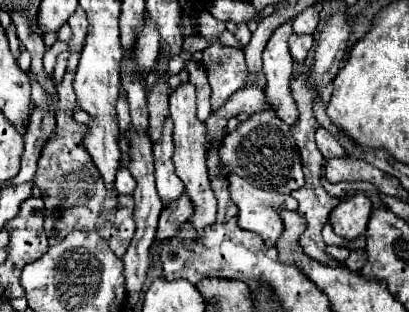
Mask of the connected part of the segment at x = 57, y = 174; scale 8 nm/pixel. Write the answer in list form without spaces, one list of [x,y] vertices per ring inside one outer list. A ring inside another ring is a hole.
[[[73,53],[69,59],[67,73],[63,81],[57,85],[59,95],[59,107],[57,107],[57,129],[53,139],[47,141],[43,147],[37,173],[35,173],[35,185],[43,193],[45,201],[45,233],[49,237],[49,245],[55,245],[63,241],[63,237],[71,231],[97,231],[107,239],[109,247],[117,257],[123,257],[127,251],[133,233],[135,233],[135,221],[133,221],[133,197],[121,195],[115,191],[107,191],[95,163],[91,161],[89,153],[83,147],[83,135],[85,125],[79,125],[73,119],[75,109],[75,93],[73,93],[73,77],[79,63],[79,55]]]

